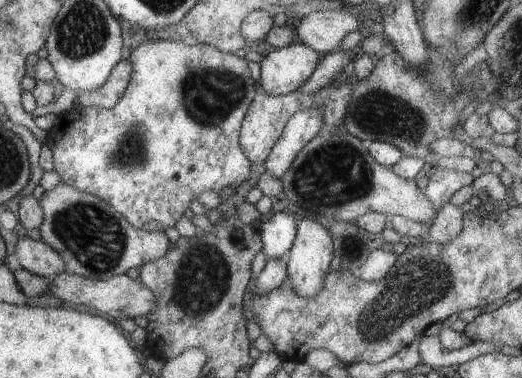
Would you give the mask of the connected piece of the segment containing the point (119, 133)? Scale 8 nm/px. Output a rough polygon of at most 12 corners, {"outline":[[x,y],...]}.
{"outline":[[159,39],[61,114],[61,182],[133,228],[249,178],[247,60]]}

